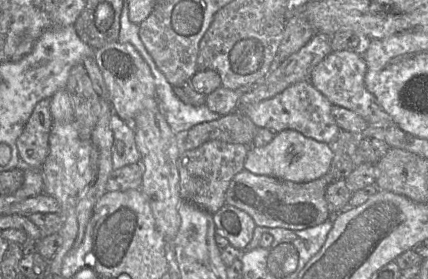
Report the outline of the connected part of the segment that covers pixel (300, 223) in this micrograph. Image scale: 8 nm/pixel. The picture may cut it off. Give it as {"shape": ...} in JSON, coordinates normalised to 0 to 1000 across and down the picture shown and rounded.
{"shape":[[[570,602],[540,642],[526,692],[526,728],[577,760],[600,810],[708,824],[776,778],[759,710],[762,670],[771,652],[764,627],[696,656],[591,624]]]}

